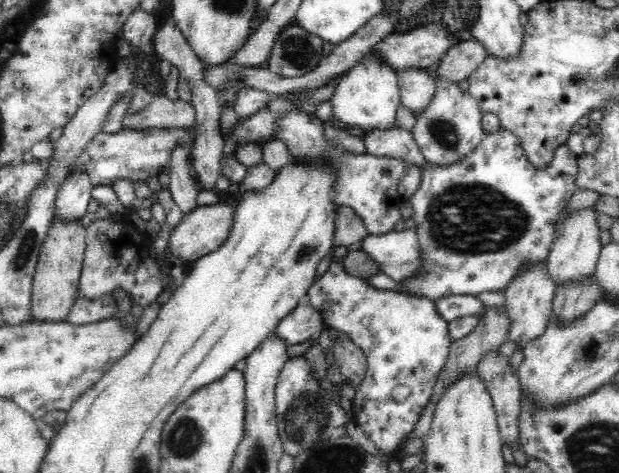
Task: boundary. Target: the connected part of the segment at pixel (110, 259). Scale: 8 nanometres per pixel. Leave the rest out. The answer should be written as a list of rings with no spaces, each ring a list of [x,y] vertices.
[[[110,217],[91,221],[85,227],[85,252],[76,300],[106,298],[116,289],[122,289],[131,305],[146,308],[156,302],[163,291],[163,274],[159,263],[151,256],[149,241],[147,233],[139,232],[126,217],[118,221]]]

